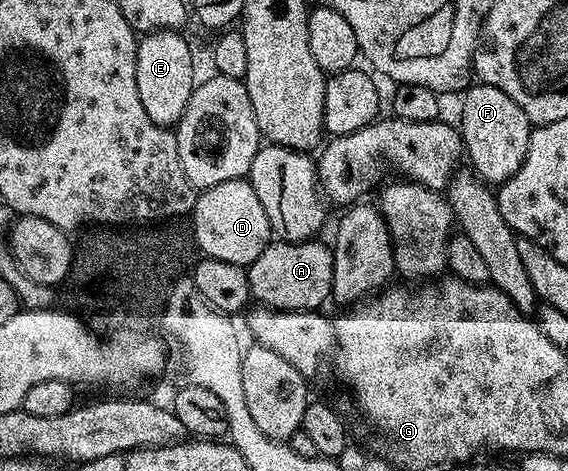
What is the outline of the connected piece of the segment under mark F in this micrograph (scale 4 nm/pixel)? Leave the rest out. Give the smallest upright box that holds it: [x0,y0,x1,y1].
[457,85,533,185]

